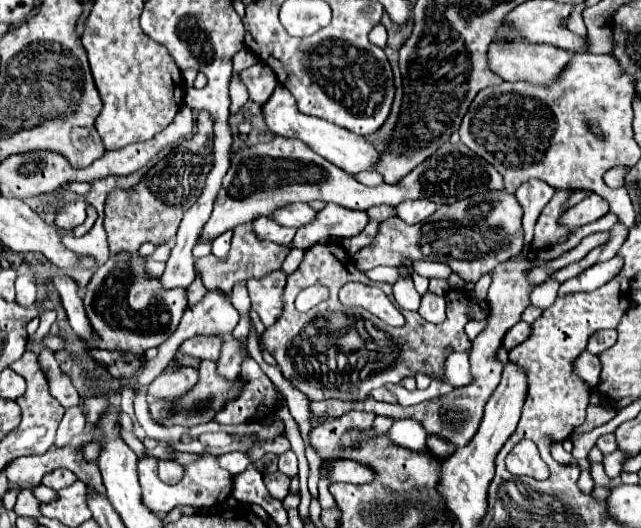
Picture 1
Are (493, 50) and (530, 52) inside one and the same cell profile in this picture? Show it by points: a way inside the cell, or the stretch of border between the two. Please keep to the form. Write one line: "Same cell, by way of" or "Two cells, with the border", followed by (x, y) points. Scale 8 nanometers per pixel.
Same cell, by way of (511, 58)

